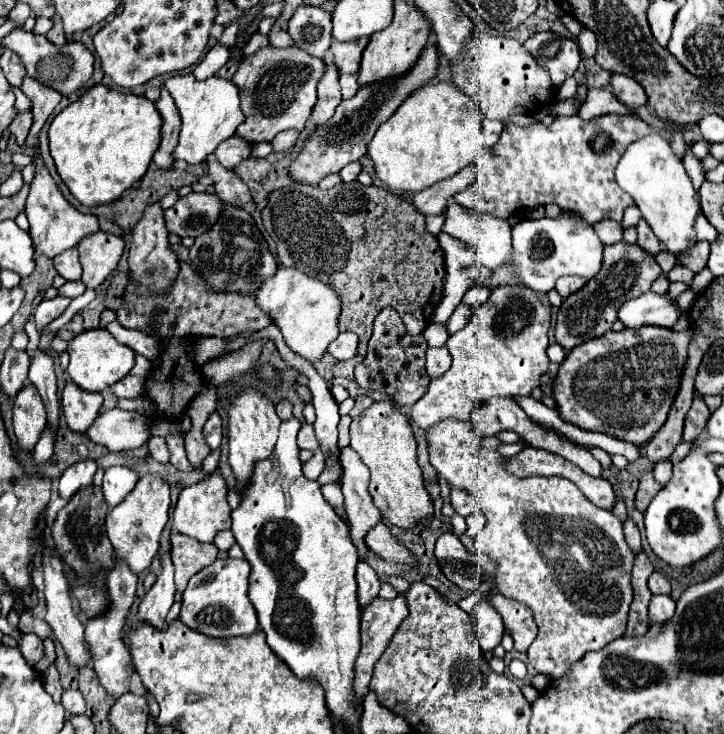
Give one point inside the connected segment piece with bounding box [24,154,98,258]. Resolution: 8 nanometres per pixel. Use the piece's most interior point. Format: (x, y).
(55, 226)

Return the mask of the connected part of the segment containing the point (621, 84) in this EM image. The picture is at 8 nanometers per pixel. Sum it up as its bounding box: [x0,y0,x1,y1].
[610,74,648,108]

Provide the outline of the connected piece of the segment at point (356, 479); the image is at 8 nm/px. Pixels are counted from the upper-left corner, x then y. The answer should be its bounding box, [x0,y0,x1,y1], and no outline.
[340,446,380,558]

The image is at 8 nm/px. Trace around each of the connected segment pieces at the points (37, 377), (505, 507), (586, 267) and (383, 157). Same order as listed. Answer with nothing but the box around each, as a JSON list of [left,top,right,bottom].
[[28,350,60,432],[426,420,634,678],[512,216,602,294],[368,84,484,192]]

